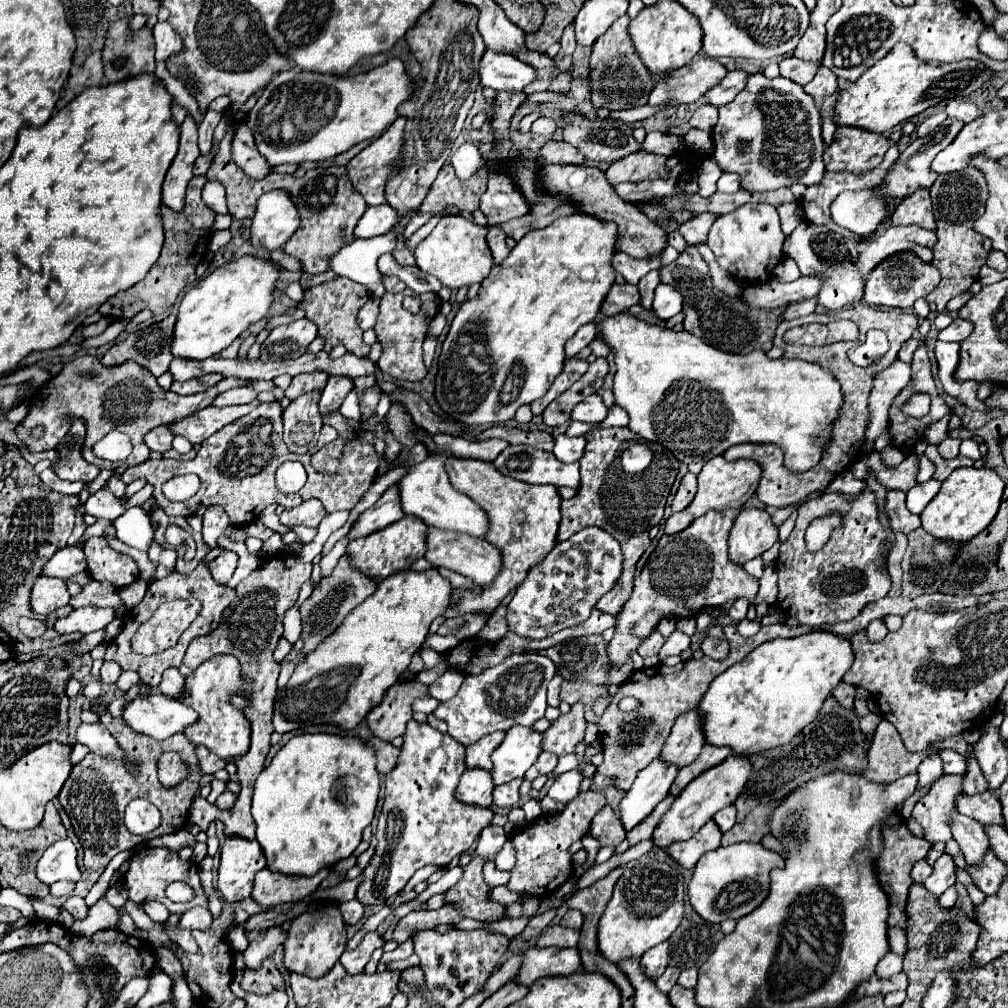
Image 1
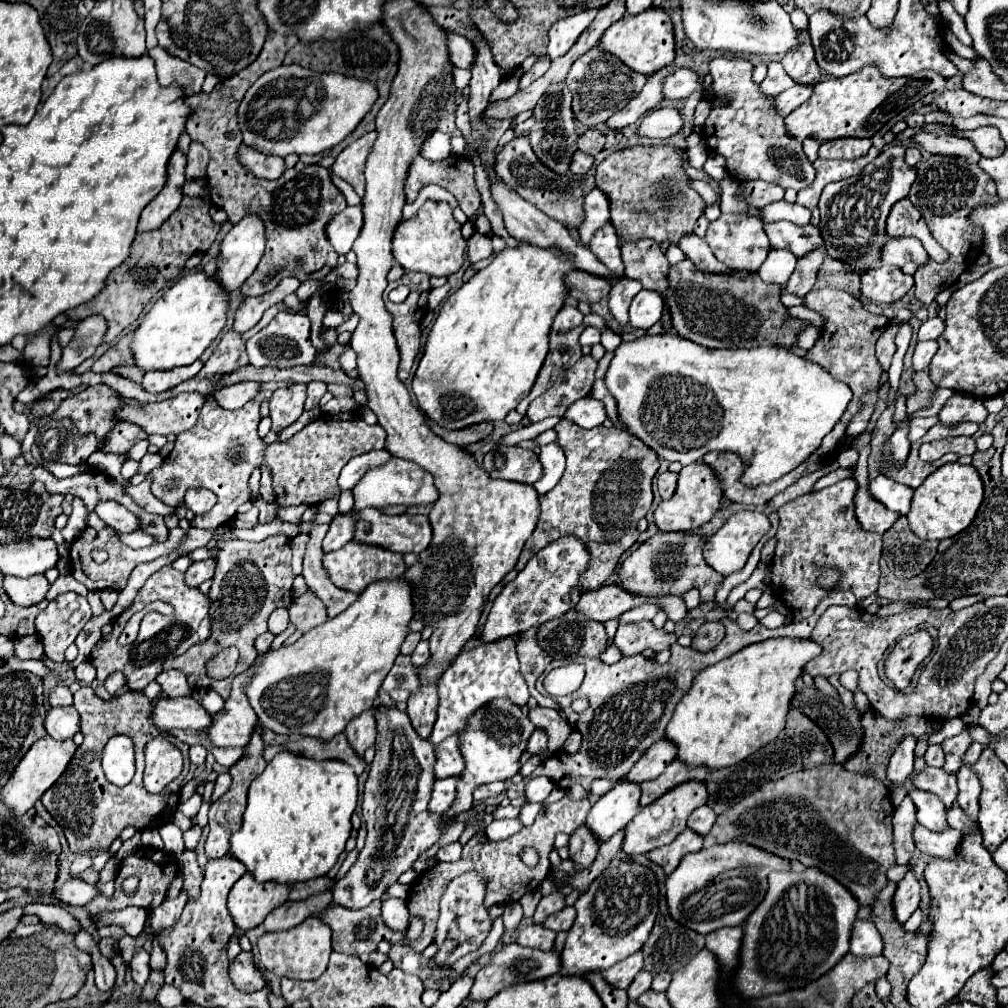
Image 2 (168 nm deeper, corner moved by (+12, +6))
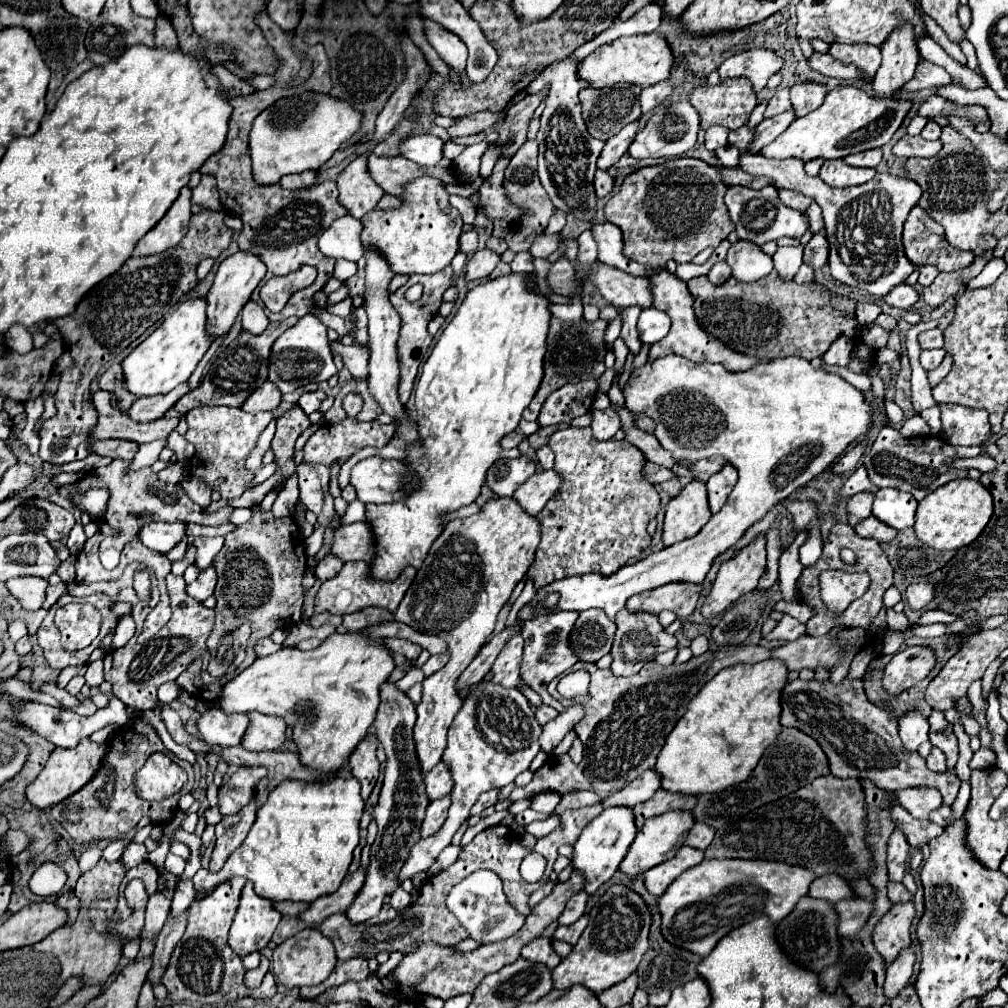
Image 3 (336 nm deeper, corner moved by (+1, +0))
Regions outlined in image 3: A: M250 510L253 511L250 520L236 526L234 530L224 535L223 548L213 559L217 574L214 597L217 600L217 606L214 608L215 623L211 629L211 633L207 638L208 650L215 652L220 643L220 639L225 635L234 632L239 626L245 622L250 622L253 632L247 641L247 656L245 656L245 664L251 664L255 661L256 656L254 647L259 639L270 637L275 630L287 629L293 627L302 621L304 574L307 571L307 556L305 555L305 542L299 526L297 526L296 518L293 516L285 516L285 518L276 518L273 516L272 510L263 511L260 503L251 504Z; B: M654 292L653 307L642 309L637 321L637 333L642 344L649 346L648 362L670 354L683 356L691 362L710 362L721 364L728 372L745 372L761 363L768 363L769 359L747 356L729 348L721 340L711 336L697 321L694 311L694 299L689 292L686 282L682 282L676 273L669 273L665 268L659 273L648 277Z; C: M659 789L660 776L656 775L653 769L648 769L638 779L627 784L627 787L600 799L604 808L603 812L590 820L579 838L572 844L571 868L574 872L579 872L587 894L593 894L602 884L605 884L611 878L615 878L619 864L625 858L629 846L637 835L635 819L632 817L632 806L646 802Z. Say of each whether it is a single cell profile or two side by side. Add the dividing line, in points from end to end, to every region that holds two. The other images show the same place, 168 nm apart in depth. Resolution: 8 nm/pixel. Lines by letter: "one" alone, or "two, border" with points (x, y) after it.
A: one
B: two, border (653, 307), (663, 311), (668, 316), (670, 324), (666, 334), (658, 341), (650, 344)
C: two, border (631, 808), (627, 806), (614, 806), (604, 809)

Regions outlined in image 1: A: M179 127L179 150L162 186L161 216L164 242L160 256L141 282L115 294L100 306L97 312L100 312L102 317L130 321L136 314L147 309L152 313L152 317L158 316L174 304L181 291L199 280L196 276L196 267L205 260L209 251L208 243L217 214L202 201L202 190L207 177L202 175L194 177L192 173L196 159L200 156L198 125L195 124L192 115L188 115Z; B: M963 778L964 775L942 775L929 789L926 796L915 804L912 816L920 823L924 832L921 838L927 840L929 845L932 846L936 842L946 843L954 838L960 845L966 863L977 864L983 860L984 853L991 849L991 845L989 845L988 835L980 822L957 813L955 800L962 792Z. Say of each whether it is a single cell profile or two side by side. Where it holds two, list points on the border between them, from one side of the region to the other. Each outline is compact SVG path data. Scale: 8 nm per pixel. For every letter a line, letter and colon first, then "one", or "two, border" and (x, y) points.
A: two, border (193, 176), (186, 186), (184, 204), (179, 211), (174, 211), (162, 205)
B: two, border (956, 813), (948, 819), (948, 827), (952, 837)

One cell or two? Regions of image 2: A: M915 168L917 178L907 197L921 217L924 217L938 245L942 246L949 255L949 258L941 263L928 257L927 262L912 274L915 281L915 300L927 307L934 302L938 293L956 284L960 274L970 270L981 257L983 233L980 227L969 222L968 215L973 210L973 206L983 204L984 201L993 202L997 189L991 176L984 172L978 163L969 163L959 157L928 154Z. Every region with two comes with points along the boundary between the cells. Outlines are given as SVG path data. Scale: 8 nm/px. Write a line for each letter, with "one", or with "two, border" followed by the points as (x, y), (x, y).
A: one

